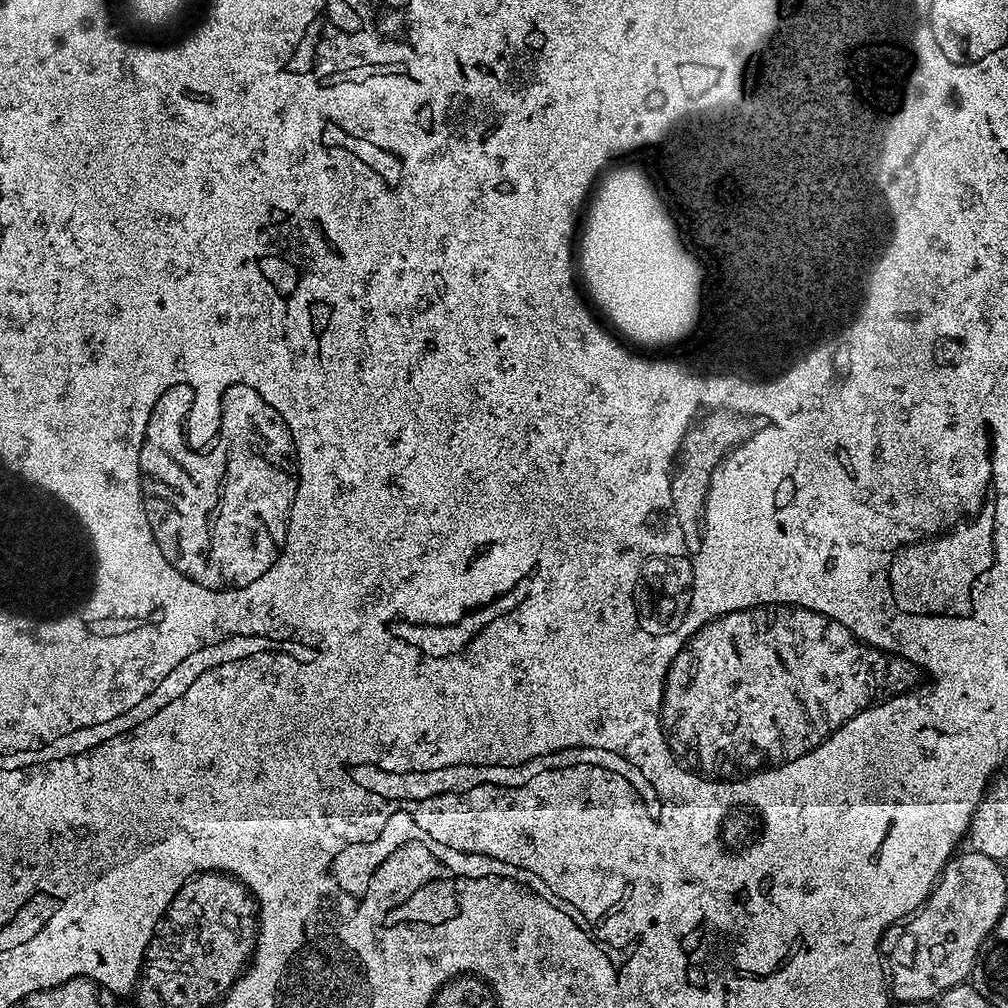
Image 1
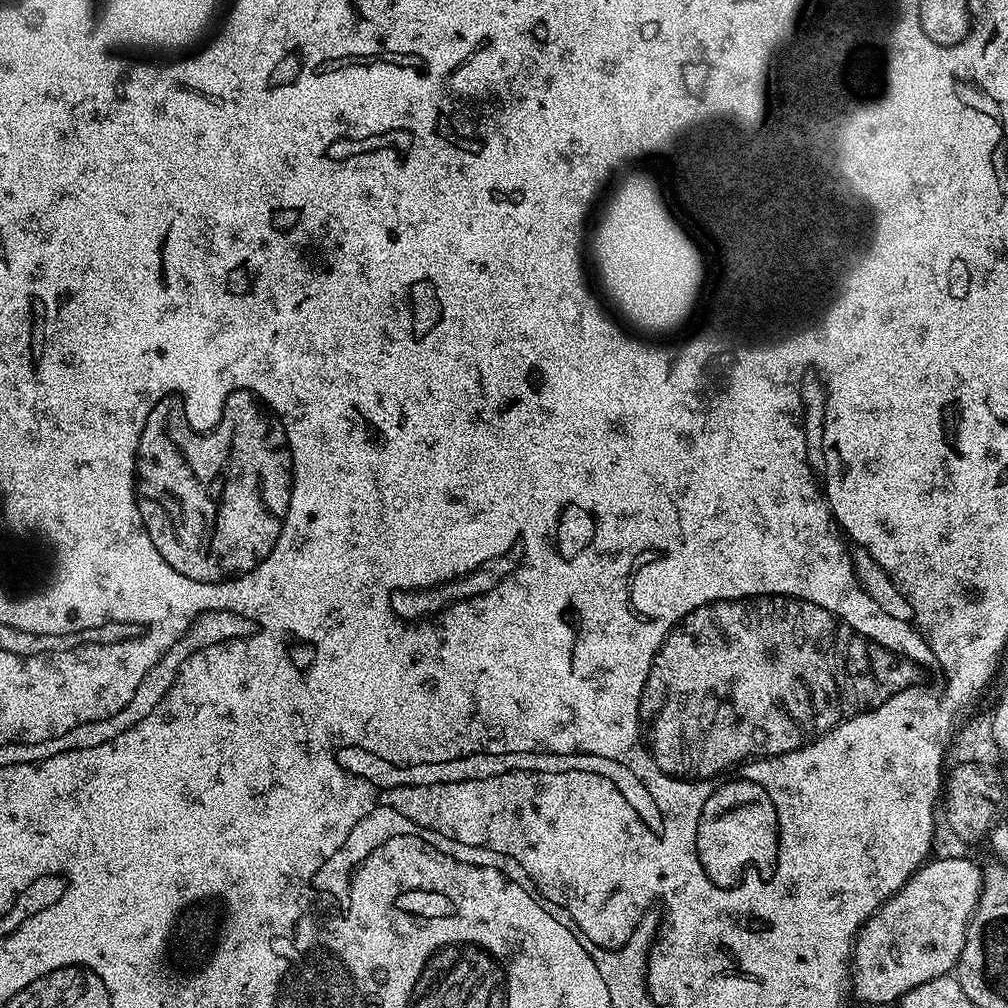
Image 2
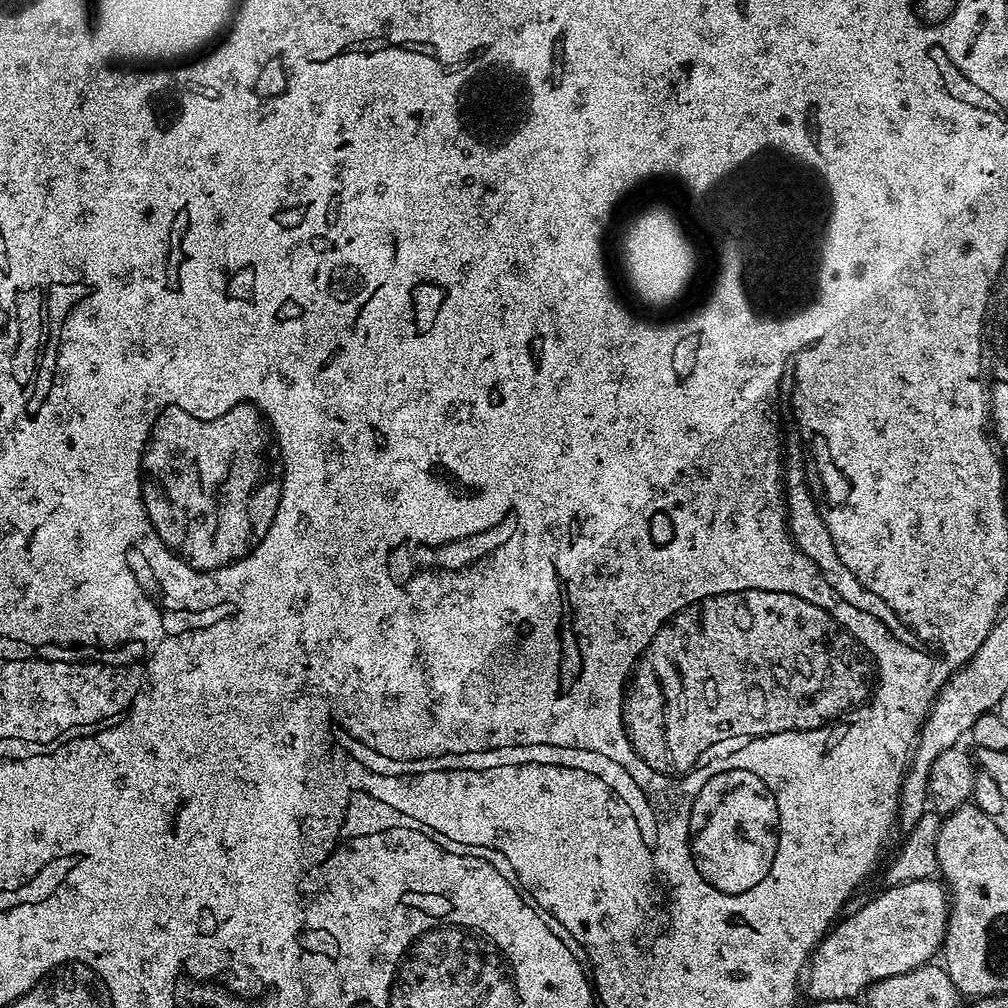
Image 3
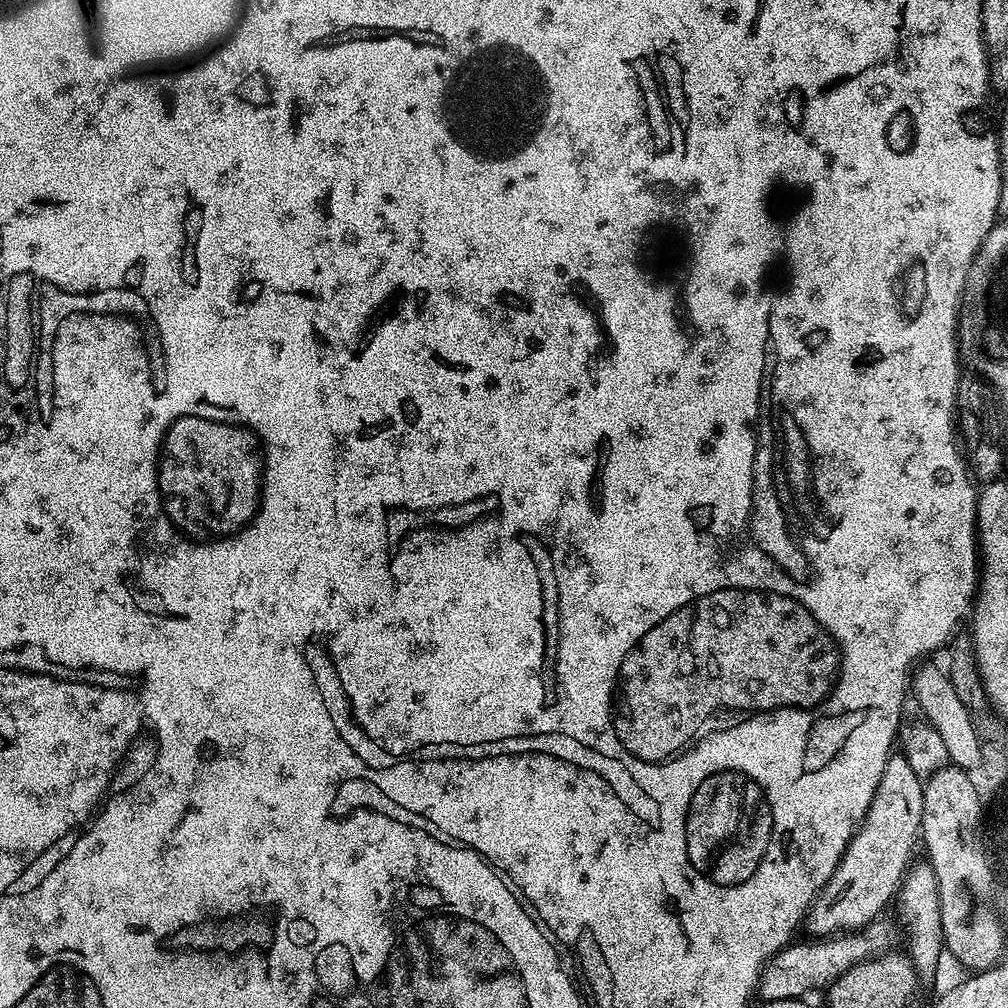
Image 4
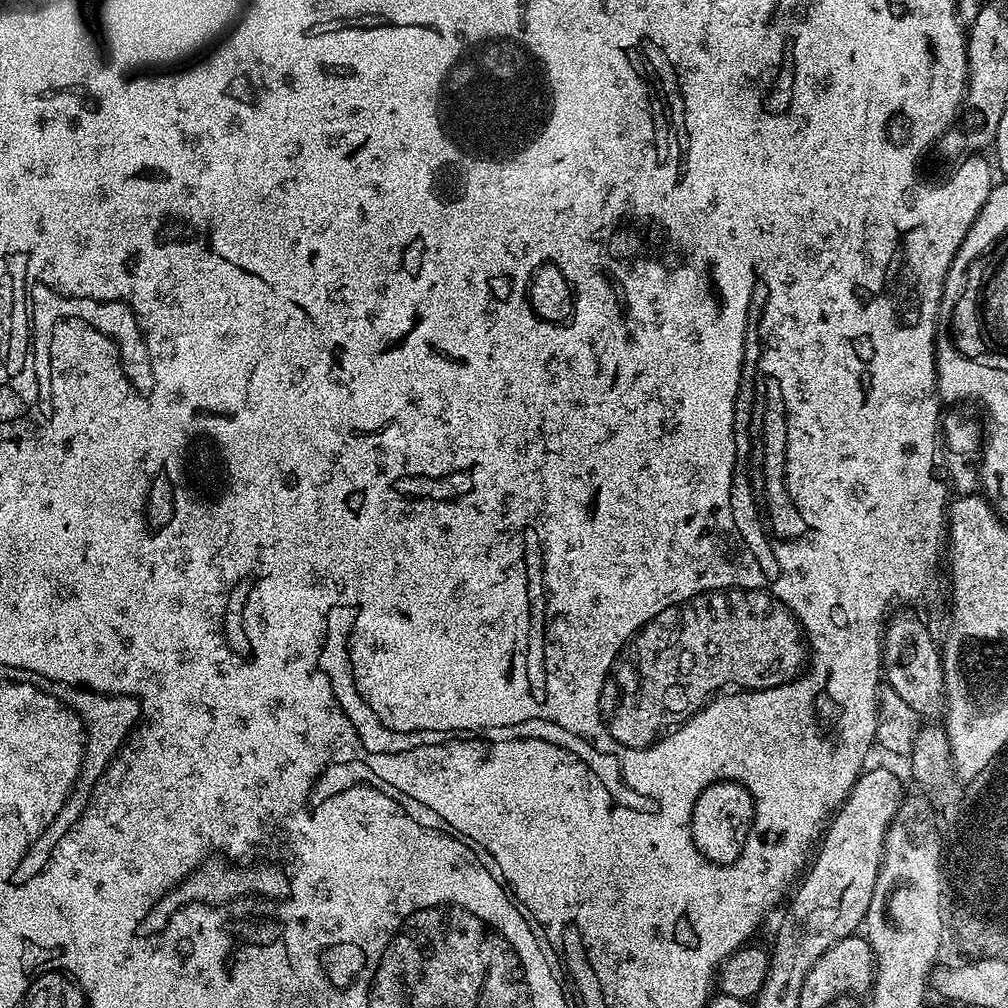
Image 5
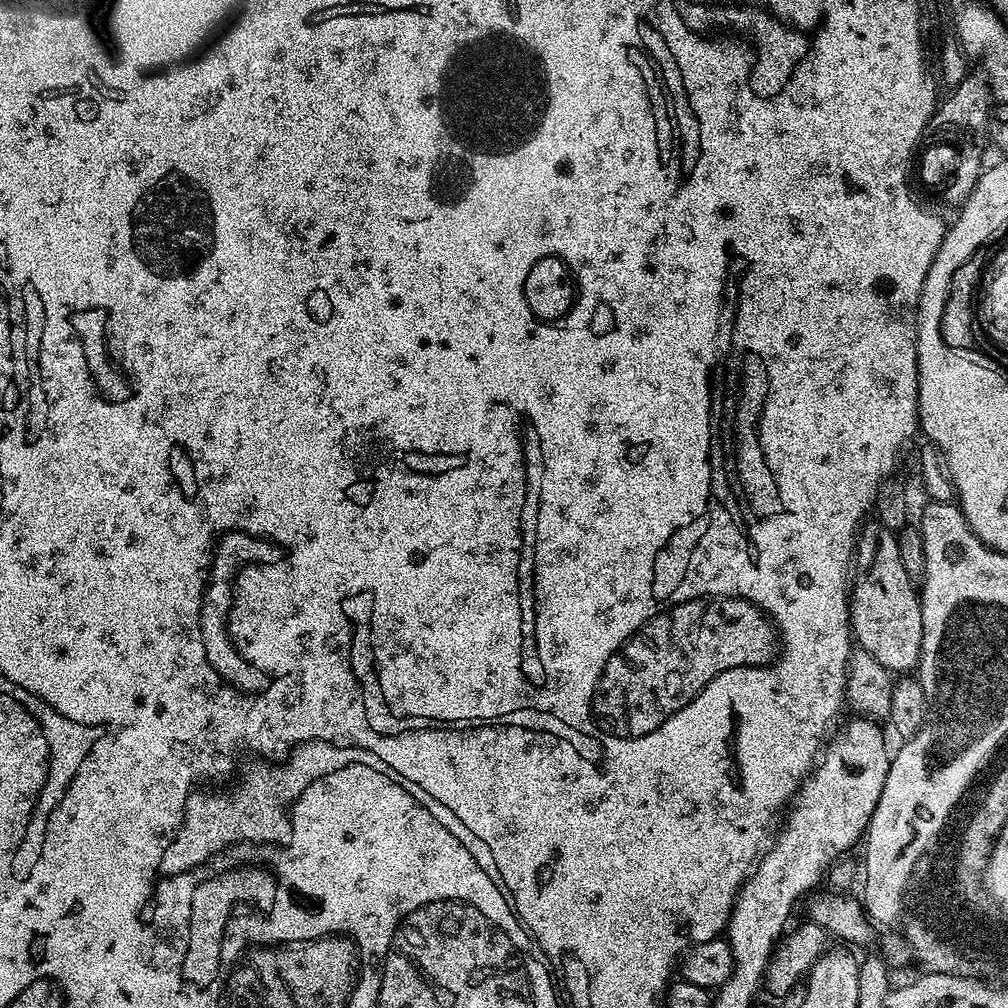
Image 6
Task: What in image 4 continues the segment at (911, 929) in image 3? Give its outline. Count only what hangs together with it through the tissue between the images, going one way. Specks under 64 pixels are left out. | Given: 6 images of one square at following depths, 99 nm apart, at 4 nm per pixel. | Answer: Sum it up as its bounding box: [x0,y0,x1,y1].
[758,918,892,1001]

